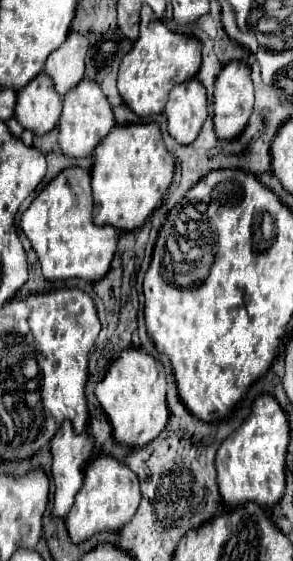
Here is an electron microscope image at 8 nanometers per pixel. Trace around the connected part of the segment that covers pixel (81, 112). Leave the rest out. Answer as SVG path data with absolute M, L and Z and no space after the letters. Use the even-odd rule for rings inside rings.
M81 80L69 94L63 96L63 112L59 118L59 144L65 156L83 158L91 156L93 148L99 144L105 134L115 126L115 118L111 106L103 94L103 90L93 80Z

